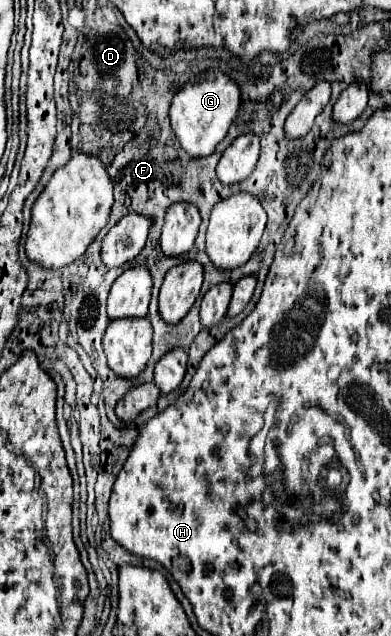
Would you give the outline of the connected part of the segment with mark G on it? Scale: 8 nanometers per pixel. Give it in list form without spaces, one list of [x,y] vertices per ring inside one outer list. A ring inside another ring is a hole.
[[[209,71],[209,75],[199,75],[195,85],[185,85],[171,101],[169,119],[171,119],[171,131],[181,145],[181,149],[191,159],[205,159],[213,155],[215,147],[223,141],[227,135],[237,109],[239,109],[239,87],[225,77],[221,71]]]

